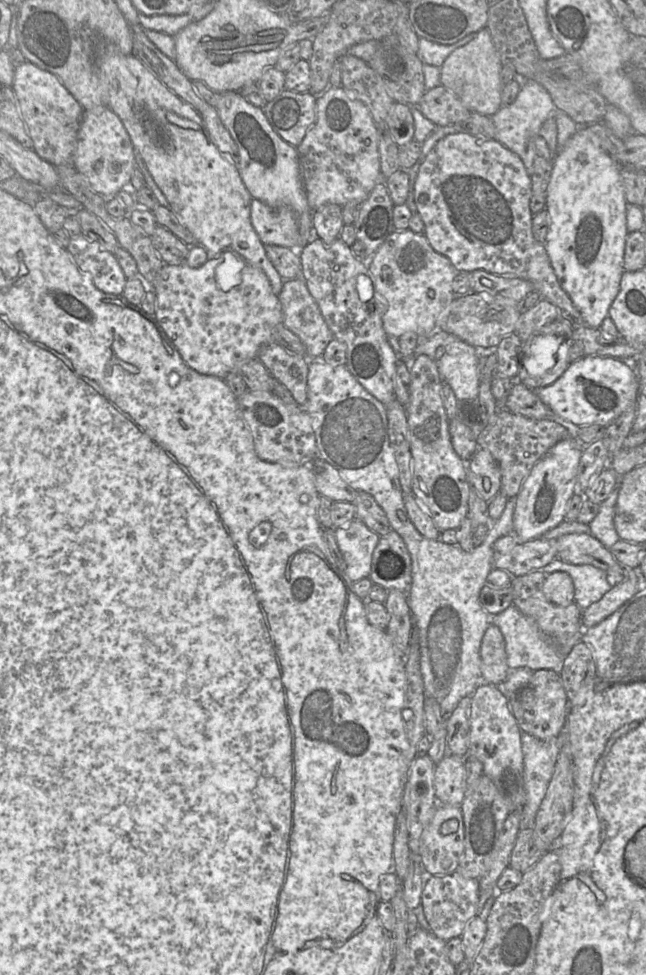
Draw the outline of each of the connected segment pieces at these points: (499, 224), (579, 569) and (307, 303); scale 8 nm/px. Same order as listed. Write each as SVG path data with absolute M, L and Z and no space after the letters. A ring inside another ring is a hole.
M468 133L450 134L440 139L430 150L424 162L421 164L414 185L414 202L418 214L424 223L424 236L436 252L449 259L457 272L484 270L486 272L502 275L504 277L516 277L529 281L533 285L534 291L540 294L542 300L547 300L558 308L562 318L569 318L574 325L585 325L582 322L580 312L574 306L567 293L560 286L560 283L558 282L551 266L544 244L537 241L533 235L533 215L529 206L532 194L531 178L527 174L525 166L517 154L495 139L474 136Z
M554 559L535 571L544 571L544 574L558 571L568 573L574 583L574 601L582 611L599 601L612 588L607 582L607 572L592 565L573 565Z
M302 277L283 282L278 296L283 325L299 337L310 360L322 359L327 345L334 339L320 309Z

